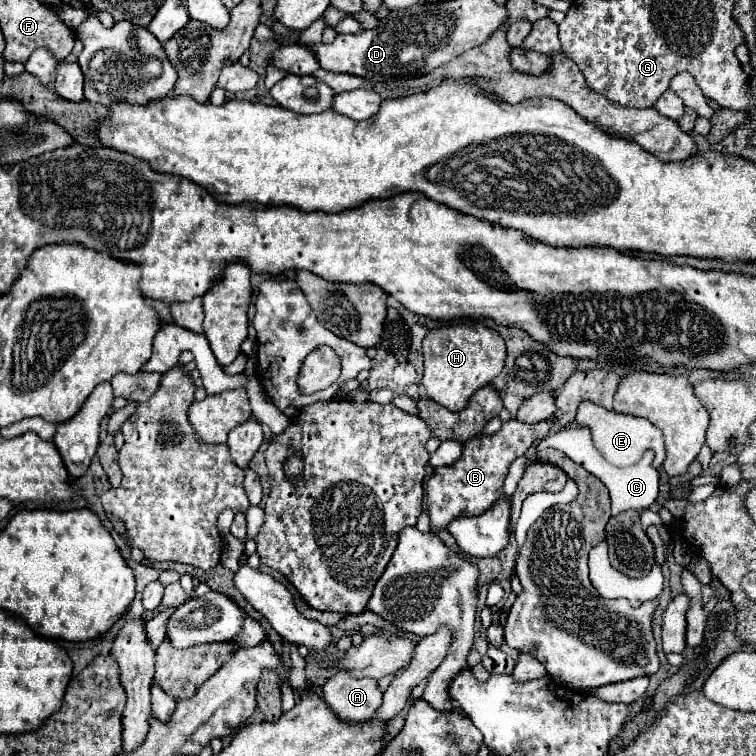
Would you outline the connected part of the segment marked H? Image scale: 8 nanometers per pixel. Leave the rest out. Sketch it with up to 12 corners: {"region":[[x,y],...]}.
{"region":[[483,323],[425,335],[425,395],[461,409],[501,373],[505,341]]}

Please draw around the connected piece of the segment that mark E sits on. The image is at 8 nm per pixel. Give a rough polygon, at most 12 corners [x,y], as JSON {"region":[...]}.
{"region":[[581,403],[577,425],[613,465],[647,449],[661,467],[663,435],[647,419]]}

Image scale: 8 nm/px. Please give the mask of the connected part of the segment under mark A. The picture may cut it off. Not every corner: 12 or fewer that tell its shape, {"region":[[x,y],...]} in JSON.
{"region":[[335,673],[325,703],[345,721],[371,719],[377,679]]}

